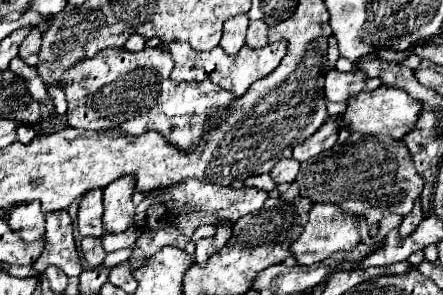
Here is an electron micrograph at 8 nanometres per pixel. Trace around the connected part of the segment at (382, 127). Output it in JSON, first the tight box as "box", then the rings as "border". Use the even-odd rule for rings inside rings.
{"box":[340,86,420,140],"border":[[[380,86],[374,92],[360,92],[358,98],[352,98],[348,102],[346,114],[342,114],[340,124],[348,126],[352,132],[362,132],[362,134],[372,134],[372,136],[390,136],[394,140],[402,140],[412,126],[416,126],[416,118],[420,116],[420,102],[410,98],[404,90],[400,88],[386,88]]]}

